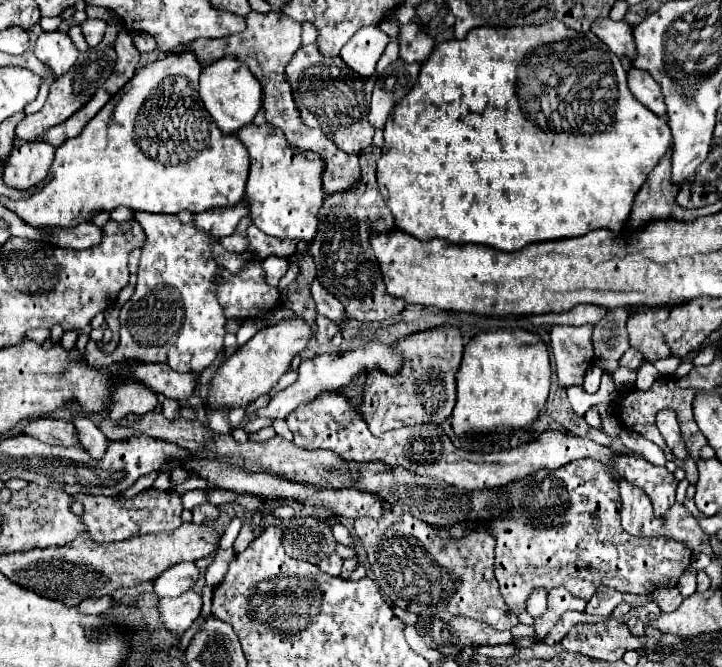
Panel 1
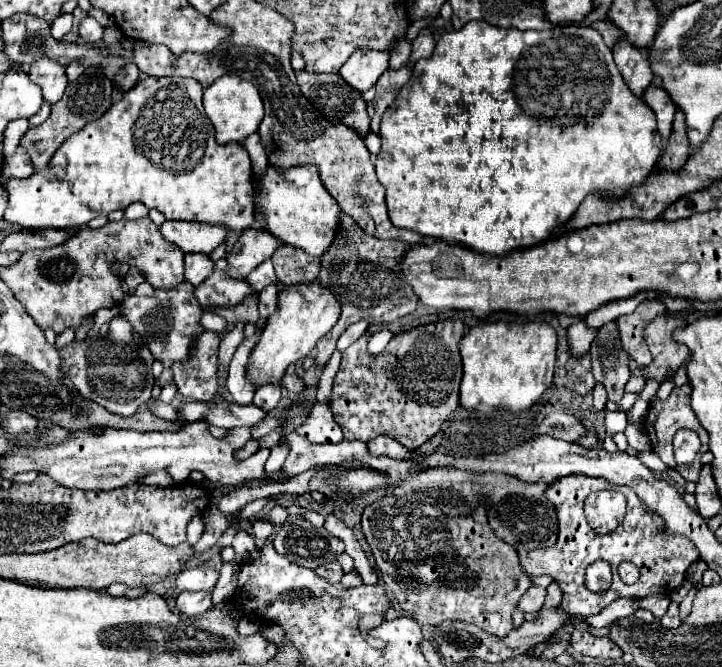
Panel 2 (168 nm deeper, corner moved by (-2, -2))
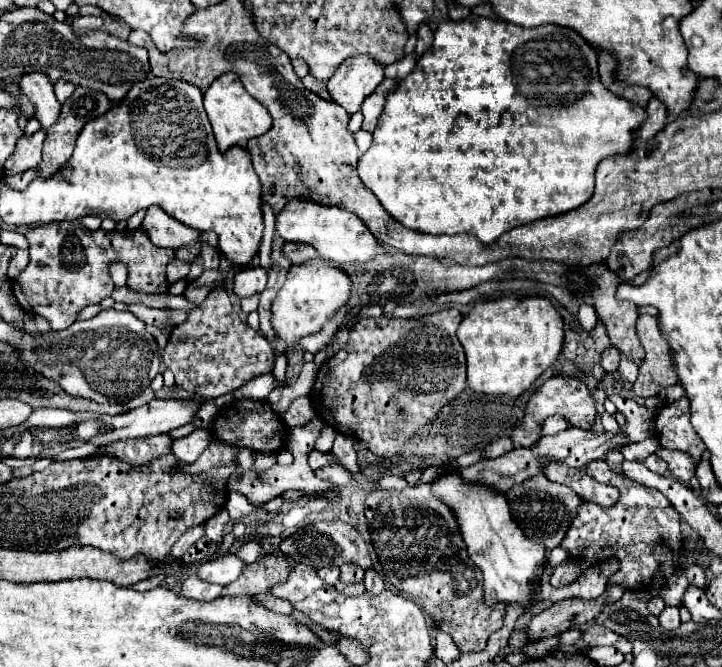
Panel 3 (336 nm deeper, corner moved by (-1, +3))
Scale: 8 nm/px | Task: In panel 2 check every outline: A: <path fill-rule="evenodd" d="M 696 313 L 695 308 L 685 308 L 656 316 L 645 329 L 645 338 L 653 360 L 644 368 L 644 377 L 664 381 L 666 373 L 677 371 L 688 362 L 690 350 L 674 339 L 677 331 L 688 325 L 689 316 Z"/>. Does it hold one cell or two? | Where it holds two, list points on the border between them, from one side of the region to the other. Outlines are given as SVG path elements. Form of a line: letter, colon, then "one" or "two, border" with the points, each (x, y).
A: one

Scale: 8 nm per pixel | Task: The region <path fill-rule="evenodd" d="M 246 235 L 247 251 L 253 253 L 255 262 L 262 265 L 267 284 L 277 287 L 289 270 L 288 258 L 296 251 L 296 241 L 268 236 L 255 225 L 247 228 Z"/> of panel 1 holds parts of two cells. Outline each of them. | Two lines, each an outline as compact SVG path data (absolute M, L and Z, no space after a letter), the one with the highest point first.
M255 225L247 228L246 235L247 251L254 254L255 262L265 260L268 256L279 256L281 259L288 259L296 251L296 241L268 236Z
M268 256L259 263L265 271L265 281L274 287L278 286L278 282L285 276L290 266L288 259L281 259L279 256Z

